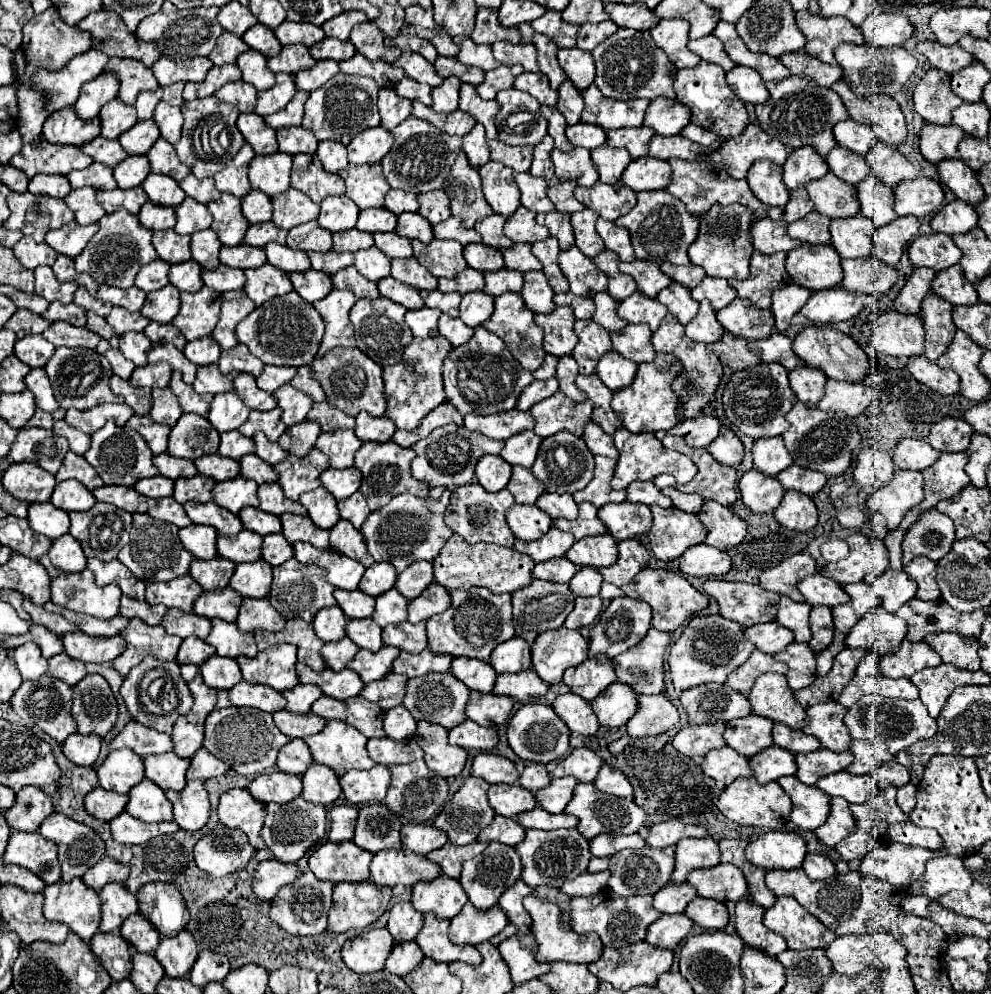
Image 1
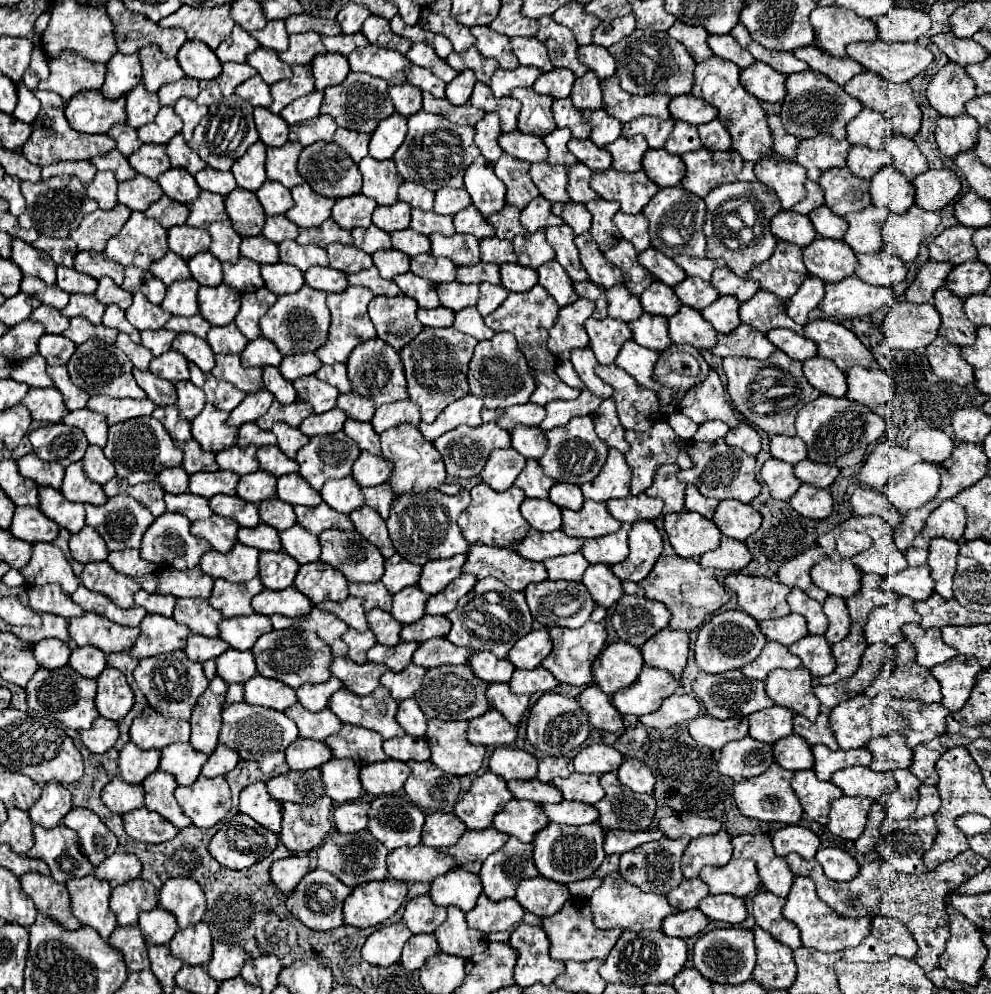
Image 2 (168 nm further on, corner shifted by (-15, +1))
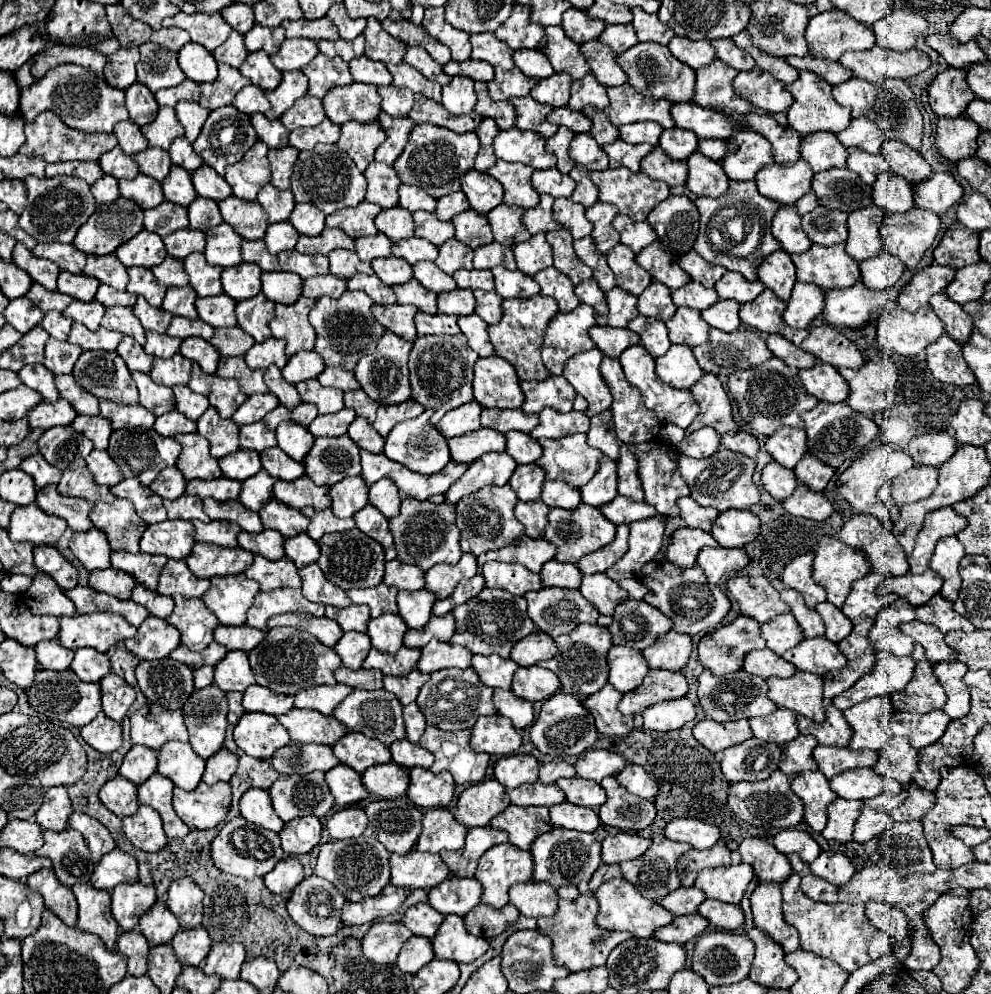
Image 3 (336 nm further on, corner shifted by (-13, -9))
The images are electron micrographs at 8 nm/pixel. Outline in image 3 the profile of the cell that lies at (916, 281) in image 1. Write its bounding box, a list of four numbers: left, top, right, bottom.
[898,264,956,312]

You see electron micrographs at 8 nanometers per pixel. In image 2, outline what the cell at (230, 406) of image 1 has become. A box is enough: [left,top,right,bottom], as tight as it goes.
[228,390,274,426]

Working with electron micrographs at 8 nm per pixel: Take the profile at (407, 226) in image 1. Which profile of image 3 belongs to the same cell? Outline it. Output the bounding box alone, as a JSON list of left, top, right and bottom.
[414,212,454,246]

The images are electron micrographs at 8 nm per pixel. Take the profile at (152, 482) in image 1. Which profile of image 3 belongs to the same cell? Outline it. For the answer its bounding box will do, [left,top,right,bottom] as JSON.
[150,466,186,500]

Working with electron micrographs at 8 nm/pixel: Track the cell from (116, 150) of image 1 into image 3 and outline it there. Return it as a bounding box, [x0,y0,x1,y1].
[114,120,148,156]

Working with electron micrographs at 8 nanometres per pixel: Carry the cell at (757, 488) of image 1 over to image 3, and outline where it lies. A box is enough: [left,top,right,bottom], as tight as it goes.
[762,460,798,502]

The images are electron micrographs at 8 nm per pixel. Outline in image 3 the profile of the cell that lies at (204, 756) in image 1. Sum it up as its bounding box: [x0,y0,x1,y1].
[202,748,238,784]

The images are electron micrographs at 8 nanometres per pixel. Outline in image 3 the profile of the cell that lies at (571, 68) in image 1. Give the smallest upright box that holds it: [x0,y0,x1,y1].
[580,40,626,86]

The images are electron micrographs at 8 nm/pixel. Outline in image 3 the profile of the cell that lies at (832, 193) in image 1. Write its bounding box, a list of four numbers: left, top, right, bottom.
[812,168,872,212]

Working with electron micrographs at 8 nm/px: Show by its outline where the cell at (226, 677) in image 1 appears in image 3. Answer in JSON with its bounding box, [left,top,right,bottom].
[214,652,256,692]

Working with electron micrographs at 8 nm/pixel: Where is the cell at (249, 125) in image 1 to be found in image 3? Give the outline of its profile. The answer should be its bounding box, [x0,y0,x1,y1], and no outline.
[250,114,288,148]

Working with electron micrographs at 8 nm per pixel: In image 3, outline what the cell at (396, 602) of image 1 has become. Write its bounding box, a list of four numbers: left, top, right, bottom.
[396,588,436,628]

